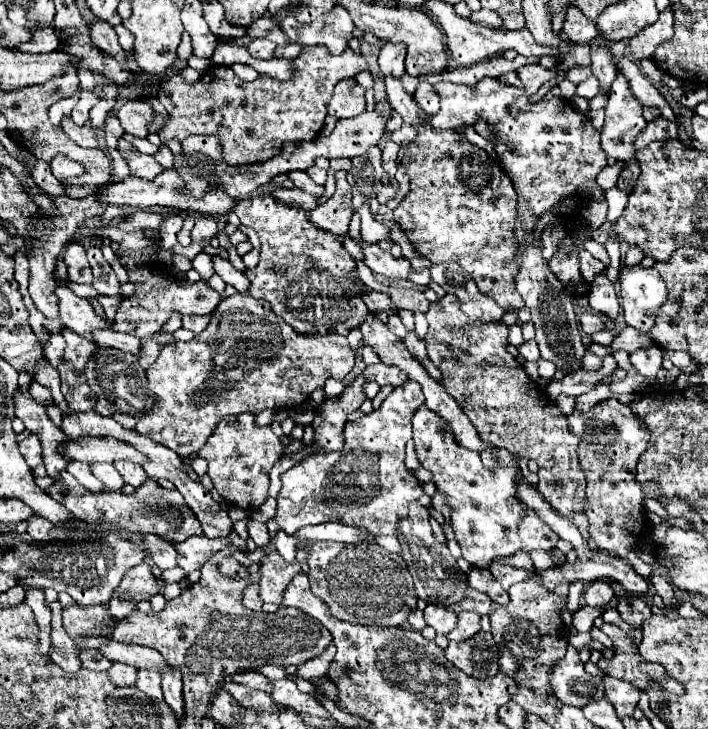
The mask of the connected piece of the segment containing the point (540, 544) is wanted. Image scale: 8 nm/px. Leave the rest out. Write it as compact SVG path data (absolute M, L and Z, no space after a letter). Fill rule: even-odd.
M421 406L415 416L413 416L413 440L415 440L415 450L419 456L419 464L433 474L431 482L435 488L447 496L447 506L451 508L451 522L453 522L453 532L455 540L459 542L463 550L463 558L477 568L489 568L495 558L505 558L513 556L515 552L533 552L533 550L555 550L555 544L559 536L545 524L541 518L531 510L529 506L523 506L523 502L517 496L517 478L521 476L521 470L517 466L495 466L493 470L485 468L481 464L481 458L477 452L463 448L457 440L453 430L449 428L447 420L441 418L439 414L431 412L427 406Z

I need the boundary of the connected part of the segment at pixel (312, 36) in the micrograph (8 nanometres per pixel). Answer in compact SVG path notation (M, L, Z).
M335 6L331 12L313 20L311 24L301 24L295 18L285 18L279 26L285 32L289 44L323 44L333 54L341 54L349 44L354 23L343 6Z

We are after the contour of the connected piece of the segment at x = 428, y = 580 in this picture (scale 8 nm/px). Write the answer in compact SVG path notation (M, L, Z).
M413 502L409 506L409 514L401 518L399 522L399 544L401 544L401 556L407 562L407 568L415 580L417 596L427 604L439 604L447 610L455 610L455 604L461 604L463 610L475 610L479 614L489 614L491 600L479 594L477 590L471 590L465 574L459 570L457 560L451 556L447 544L439 542L433 536L433 530L429 526L429 512L423 504Z

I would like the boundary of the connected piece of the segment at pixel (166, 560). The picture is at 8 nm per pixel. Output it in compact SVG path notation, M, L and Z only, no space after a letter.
M145 536L143 540L143 546L147 546L147 552L153 560L153 564L159 568L159 570L169 570L169 568L175 568L177 566L177 552L173 550L175 546L159 536Z

